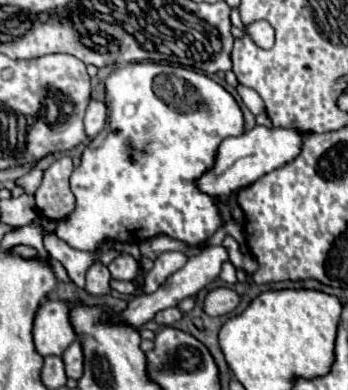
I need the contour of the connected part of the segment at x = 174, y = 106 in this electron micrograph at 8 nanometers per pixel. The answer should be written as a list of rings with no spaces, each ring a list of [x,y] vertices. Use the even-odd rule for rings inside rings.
[[[145,61],[145,63],[129,63],[125,67],[119,67],[115,69],[107,81],[107,95],[105,95],[105,103],[107,103],[107,123],[103,127],[103,131],[91,139],[91,143],[83,149],[83,155],[81,155],[81,163],[79,167],[73,169],[73,175],[71,175],[71,191],[77,199],[77,205],[75,205],[75,211],[67,217],[67,219],[61,219],[57,223],[57,229],[55,229],[55,235],[65,241],[69,247],[73,249],[81,249],[81,251],[97,251],[101,247],[101,243],[105,243],[107,239],[109,241],[119,241],[119,243],[141,243],[141,241],[147,241],[147,239],[153,239],[157,235],[167,235],[171,239],[177,239],[189,247],[199,247],[199,249],[205,249],[207,247],[207,239],[223,225],[223,219],[221,219],[221,211],[219,211],[219,203],[217,203],[217,197],[213,195],[207,195],[203,191],[199,191],[199,187],[195,187],[195,179],[199,179],[199,175],[203,175],[203,171],[211,171],[211,167],[215,165],[215,151],[219,149],[219,143],[227,137],[239,137],[243,135],[245,131],[245,119],[243,119],[243,113],[237,105],[237,101],[233,99],[233,95],[229,91],[225,91],[219,83],[215,83],[213,79],[209,79],[207,75],[203,73],[197,73],[197,71],[189,71],[189,69],[183,69],[183,67],[171,67],[171,65],[163,65],[163,63],[151,63],[151,61]]]

